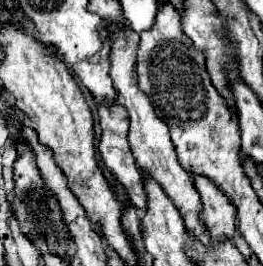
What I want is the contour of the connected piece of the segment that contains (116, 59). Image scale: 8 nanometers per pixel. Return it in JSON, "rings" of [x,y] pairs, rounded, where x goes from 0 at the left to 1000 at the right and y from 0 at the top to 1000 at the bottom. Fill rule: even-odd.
{"rings":[[[464,102],[441,124],[418,124],[426,139],[426,199],[418,199],[418,282],[433,305],[433,335],[456,357],[456,387],[479,402],[487,440],[494,440],[494,500],[487,500],[487,530],[517,598],[525,635],[563,658],[570,673],[586,673],[593,688],[608,688],[608,703],[631,718],[631,733],[654,748],[654,763],[669,771],[669,786],[684,793],[715,868],[730,868],[768,914],[798,914],[798,883],[783,868],[776,831],[760,831],[760,801],[768,801],[768,756],[760,733],[738,703],[738,665],[677,613],[669,568],[662,568],[662,538],[646,523],[639,477],[631,462],[593,432],[570,372],[532,342],[525,327],[525,289],[517,289],[517,184],[525,184],[525,154],[532,132],[510,124],[494,102]]]}

